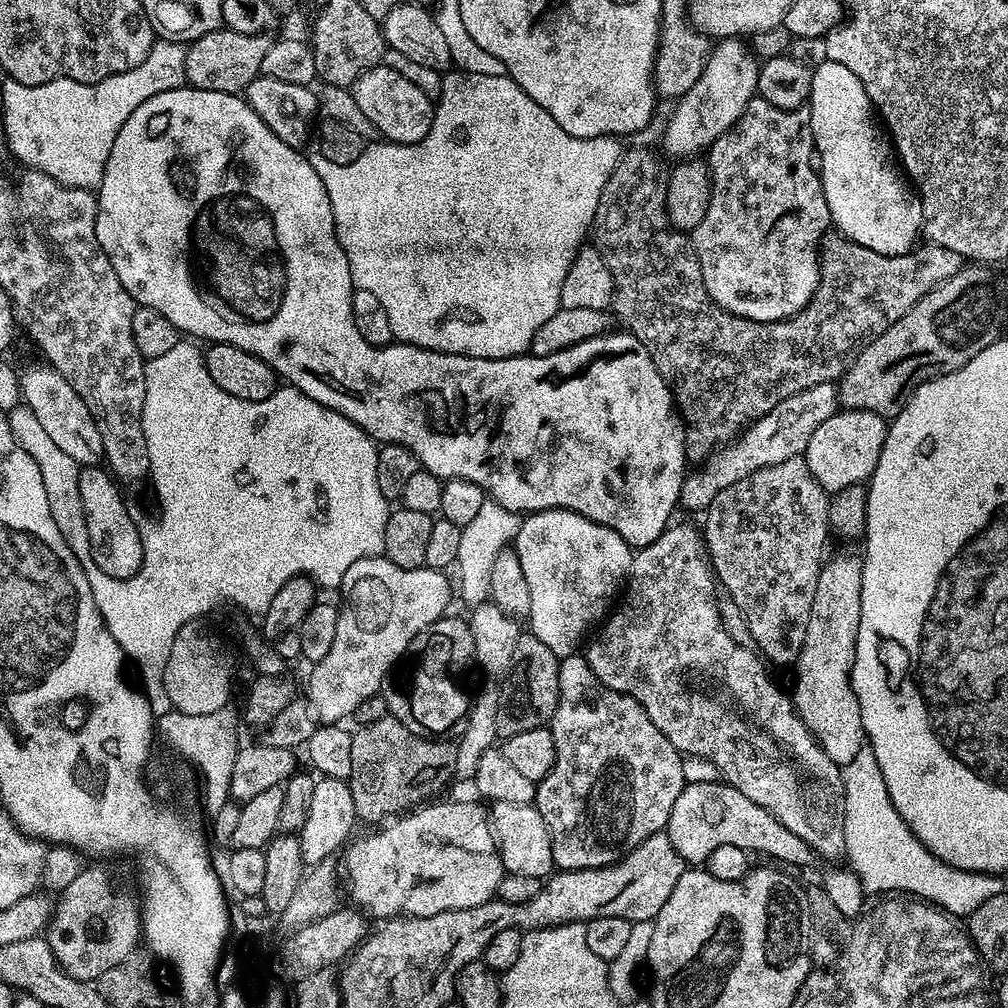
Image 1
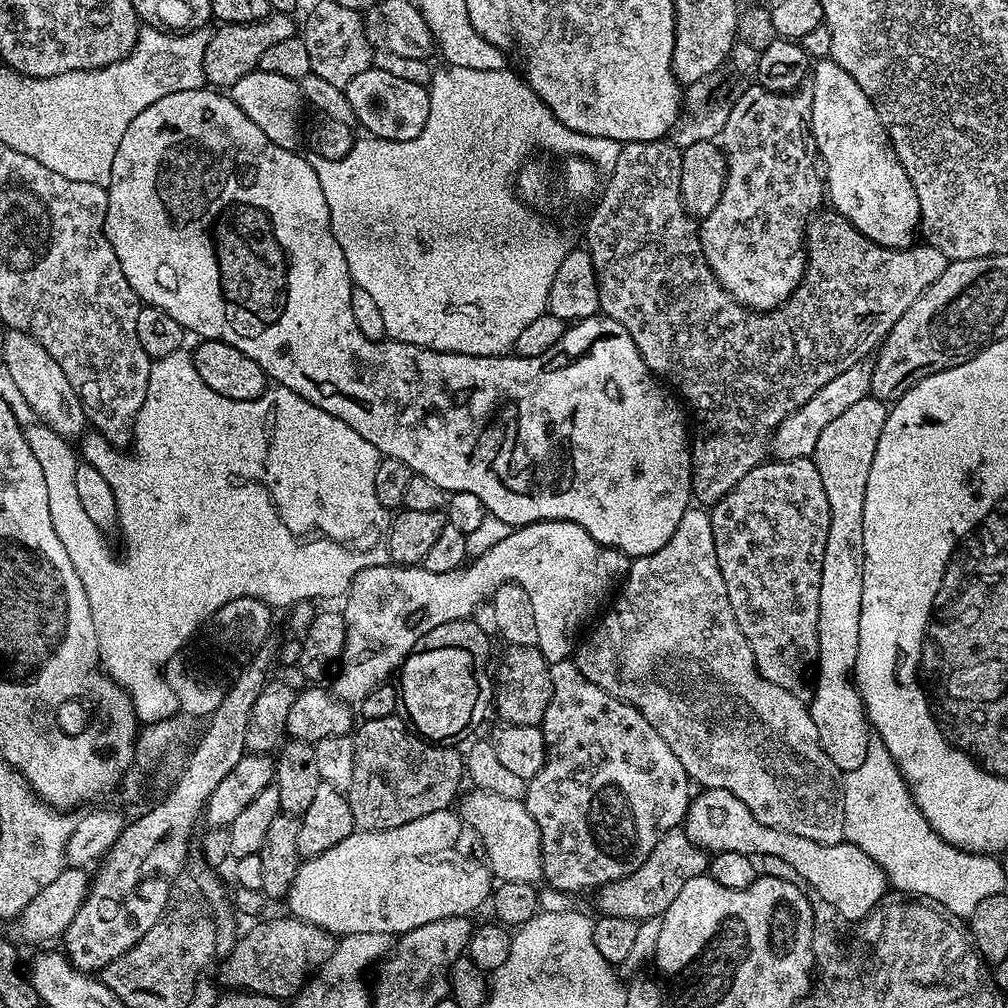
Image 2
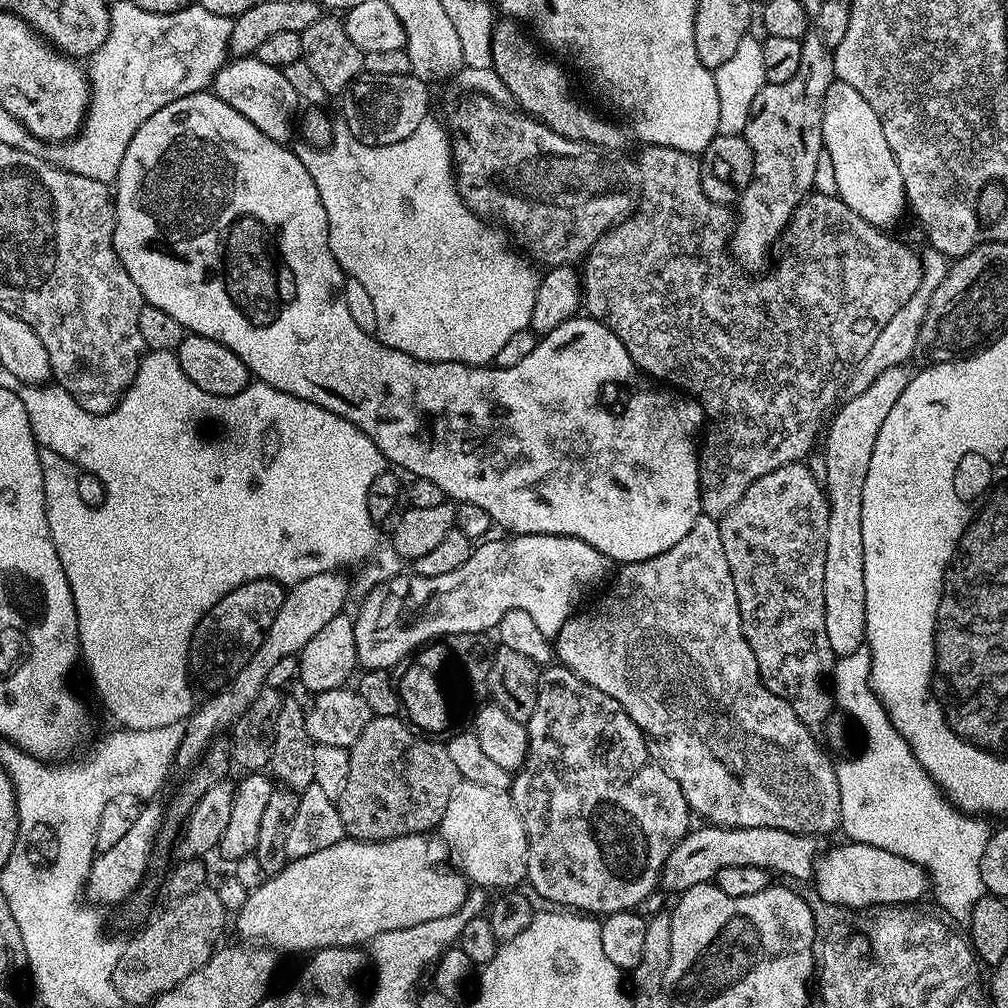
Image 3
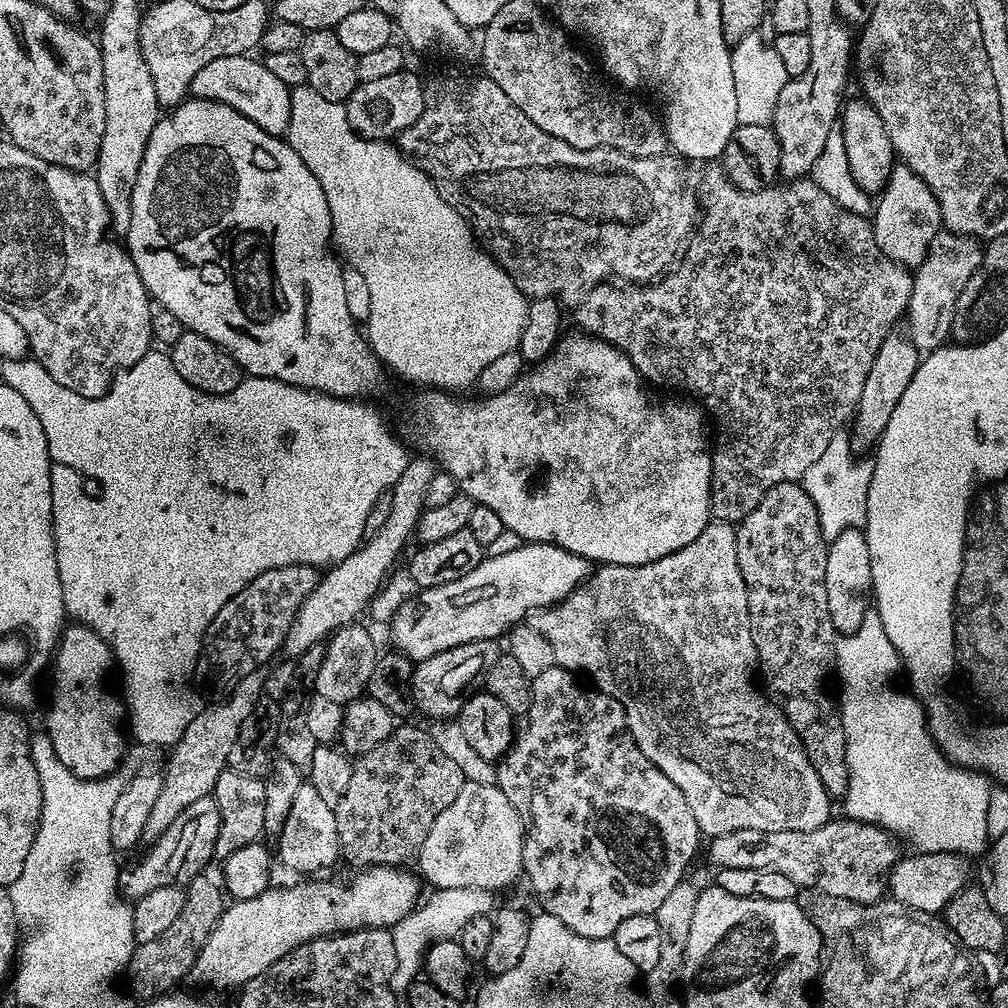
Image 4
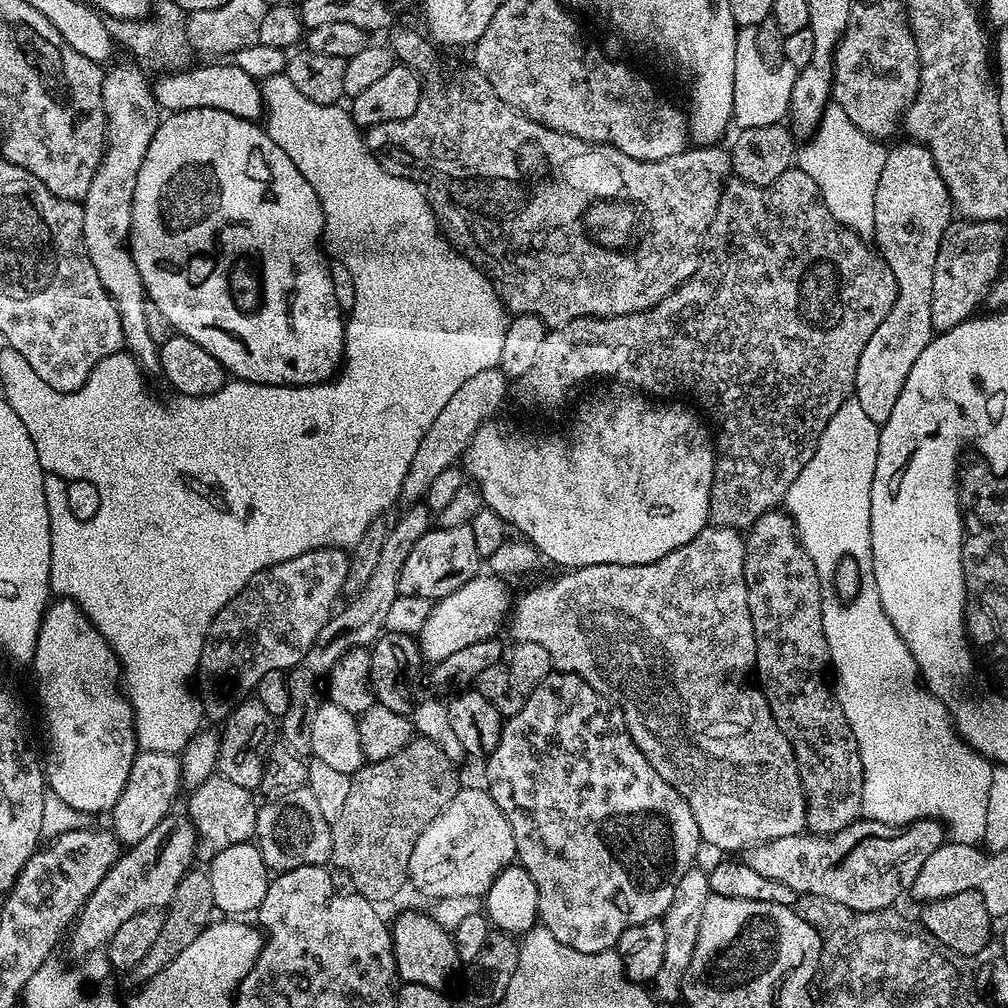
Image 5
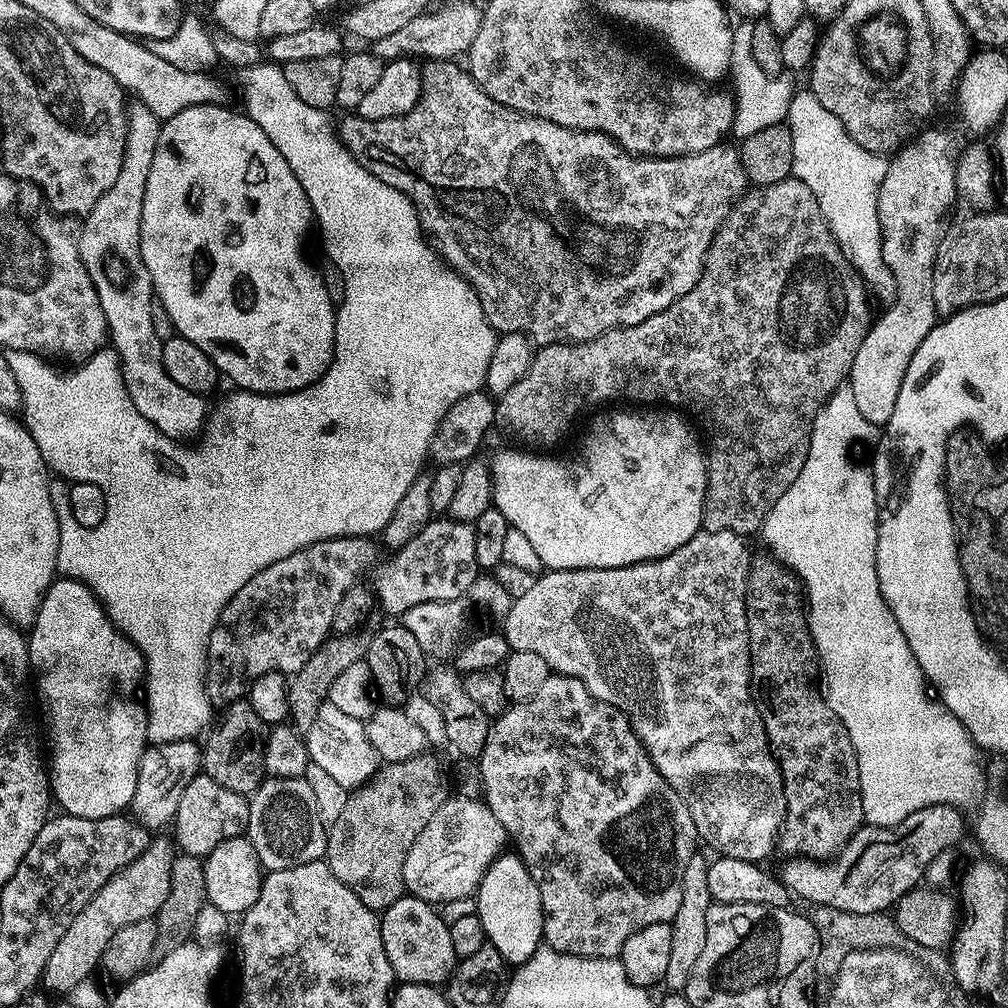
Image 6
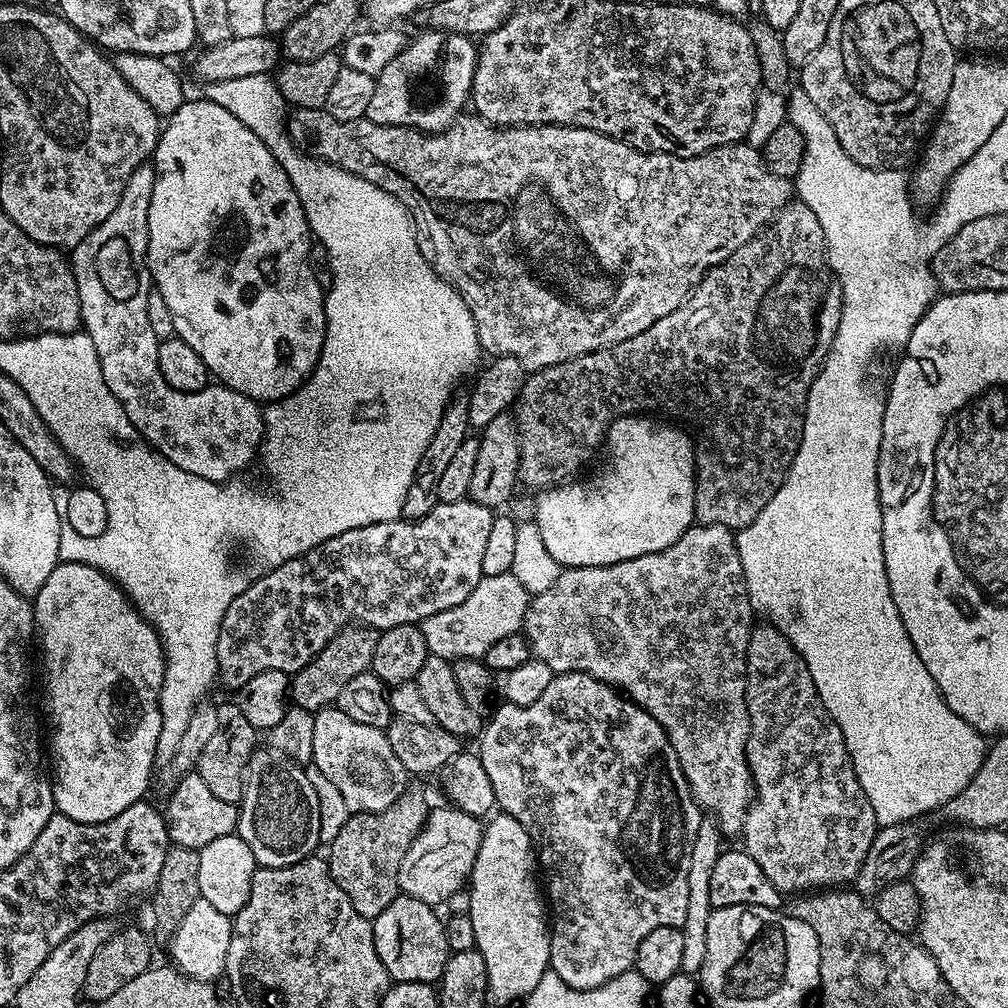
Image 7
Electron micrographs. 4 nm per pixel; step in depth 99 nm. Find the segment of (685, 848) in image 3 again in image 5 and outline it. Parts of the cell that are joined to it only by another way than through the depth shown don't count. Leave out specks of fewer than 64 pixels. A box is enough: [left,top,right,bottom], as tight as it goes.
[742,818,946,912]

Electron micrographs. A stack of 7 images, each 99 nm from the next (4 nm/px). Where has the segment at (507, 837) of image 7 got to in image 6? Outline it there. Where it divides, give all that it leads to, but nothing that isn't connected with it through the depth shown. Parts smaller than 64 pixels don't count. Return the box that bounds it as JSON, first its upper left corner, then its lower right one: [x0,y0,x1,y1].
[474,854,544,966]

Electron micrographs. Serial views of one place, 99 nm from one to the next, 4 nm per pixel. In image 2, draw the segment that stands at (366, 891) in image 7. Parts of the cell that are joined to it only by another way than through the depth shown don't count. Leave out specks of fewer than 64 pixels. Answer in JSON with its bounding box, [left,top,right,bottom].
[346,715,465,832]

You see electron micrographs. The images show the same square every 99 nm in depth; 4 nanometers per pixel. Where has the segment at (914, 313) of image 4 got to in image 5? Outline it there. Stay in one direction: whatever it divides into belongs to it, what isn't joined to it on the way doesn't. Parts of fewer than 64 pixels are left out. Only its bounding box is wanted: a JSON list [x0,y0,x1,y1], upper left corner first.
[932,221,1004,330]

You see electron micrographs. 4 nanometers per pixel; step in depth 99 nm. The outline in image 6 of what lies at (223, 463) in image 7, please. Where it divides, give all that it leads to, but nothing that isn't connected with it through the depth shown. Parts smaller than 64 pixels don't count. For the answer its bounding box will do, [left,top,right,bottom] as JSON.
[104,284,208,442]

